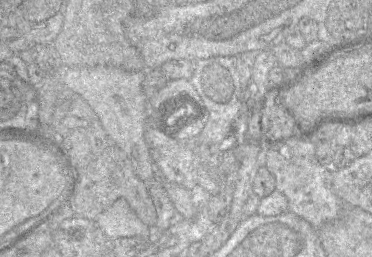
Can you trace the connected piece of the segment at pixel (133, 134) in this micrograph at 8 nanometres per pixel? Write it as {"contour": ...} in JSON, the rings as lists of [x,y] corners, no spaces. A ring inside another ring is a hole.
{"contour":[[[110,66],[92,68],[64,68],[61,84],[80,95],[95,112],[110,140],[129,158],[135,174],[149,188],[159,177],[144,138],[144,127],[148,117],[148,101],[143,93],[143,71],[126,71]]]}

